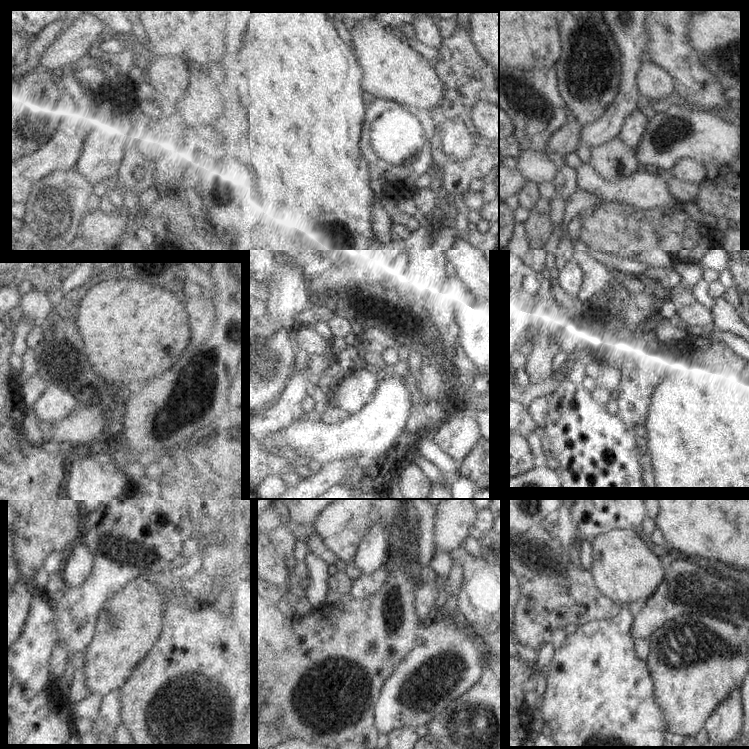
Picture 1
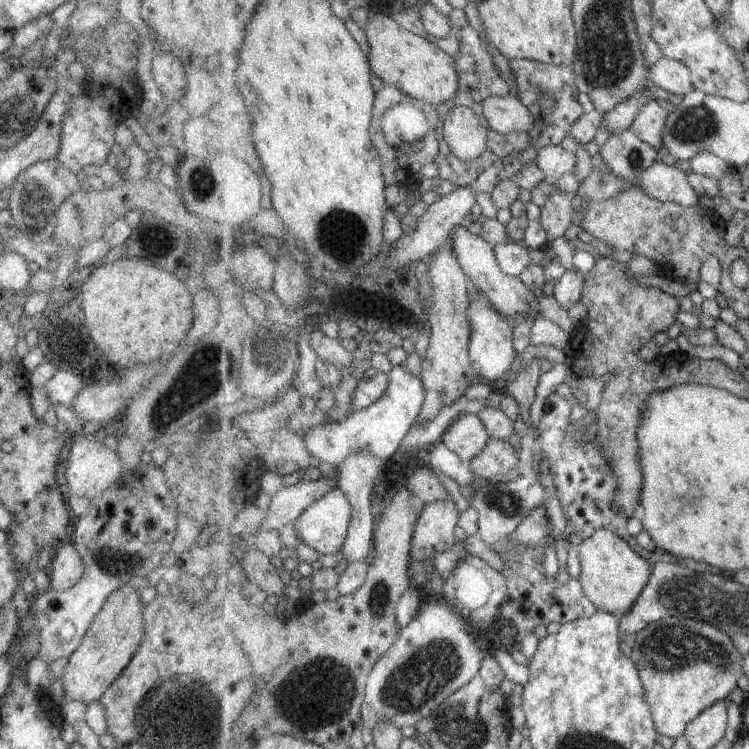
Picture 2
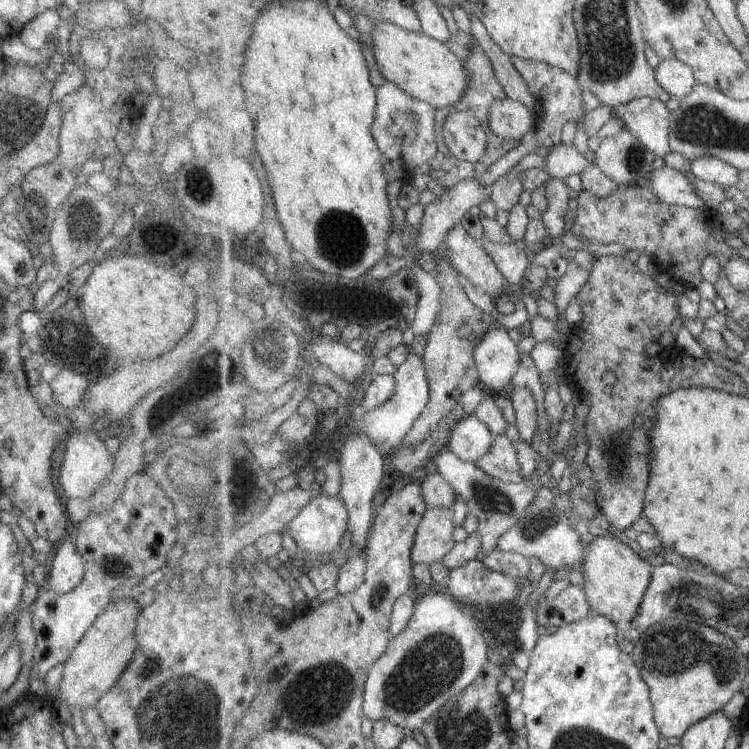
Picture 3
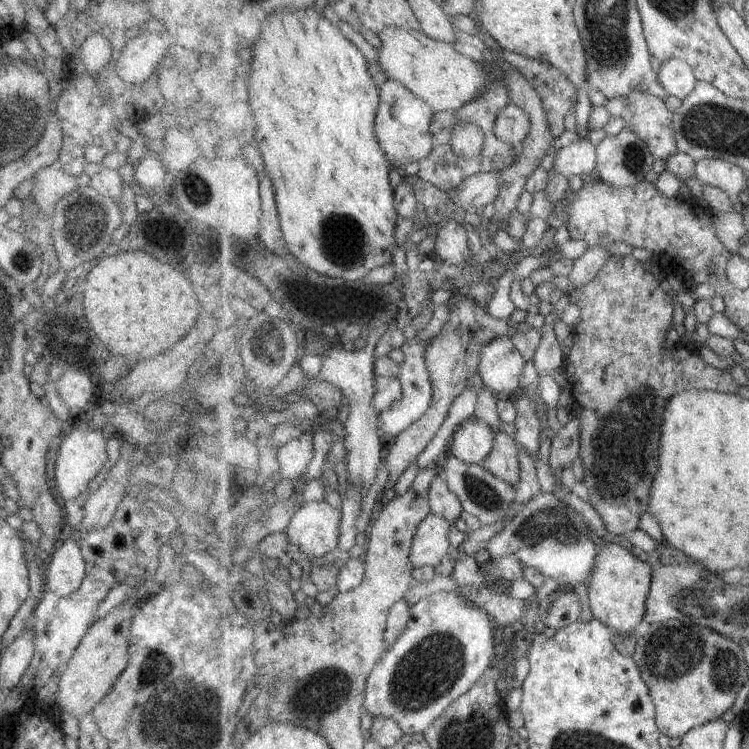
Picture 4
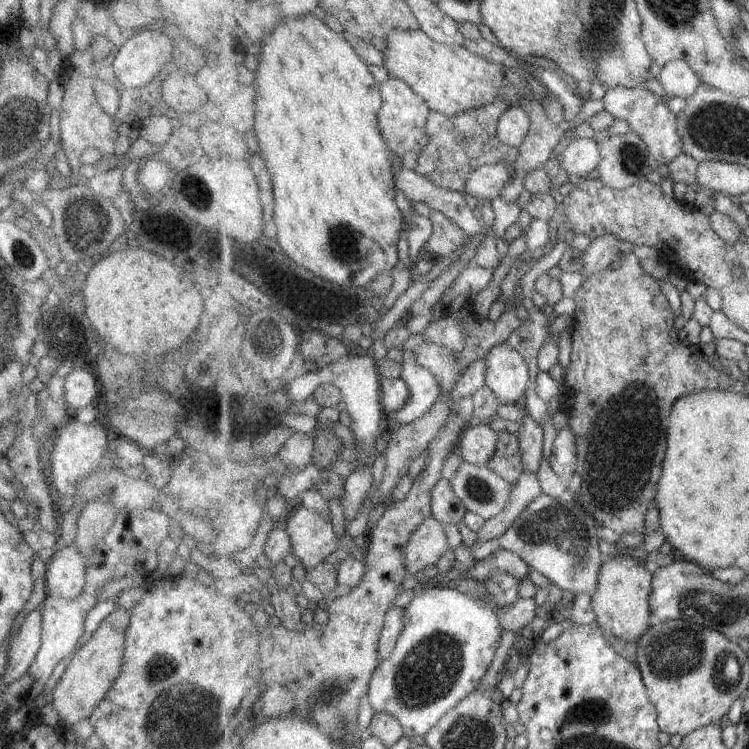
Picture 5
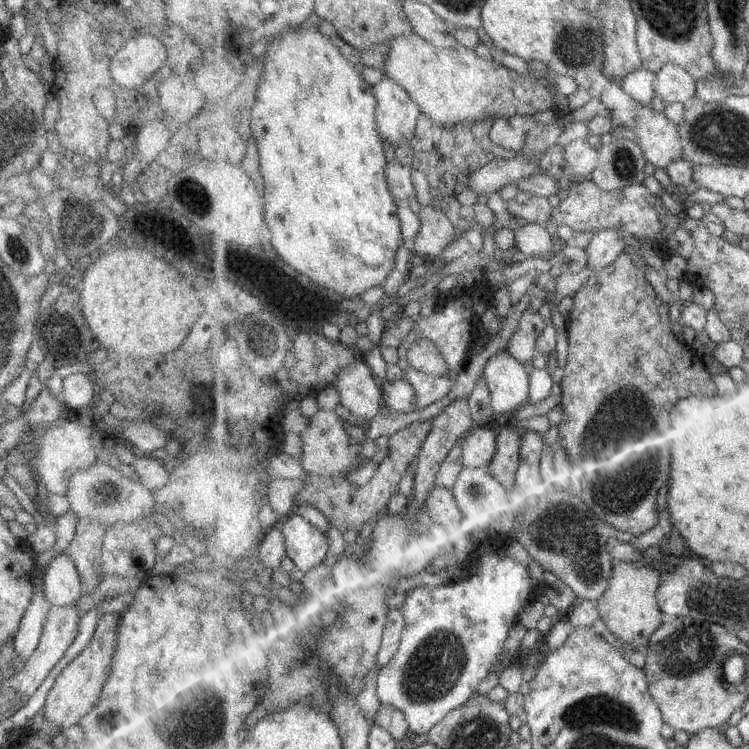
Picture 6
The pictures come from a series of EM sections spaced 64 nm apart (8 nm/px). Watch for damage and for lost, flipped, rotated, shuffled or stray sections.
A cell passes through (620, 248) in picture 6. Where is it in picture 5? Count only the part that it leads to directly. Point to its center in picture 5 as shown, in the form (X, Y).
(597, 258)

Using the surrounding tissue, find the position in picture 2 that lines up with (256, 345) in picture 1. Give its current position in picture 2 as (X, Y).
(261, 344)

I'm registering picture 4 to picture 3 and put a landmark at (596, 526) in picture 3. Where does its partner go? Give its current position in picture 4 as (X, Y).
(596, 526)

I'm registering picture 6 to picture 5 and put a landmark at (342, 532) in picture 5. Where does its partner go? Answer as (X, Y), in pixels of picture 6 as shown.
(337, 535)

